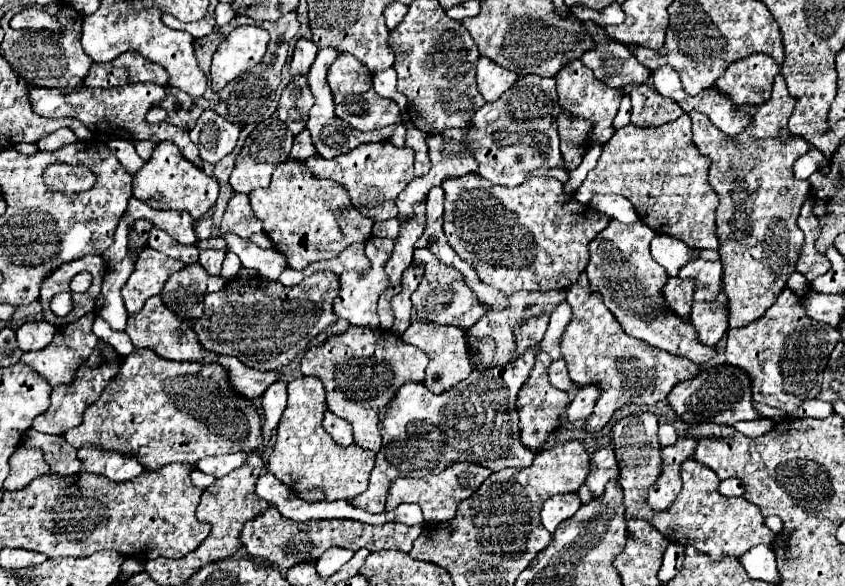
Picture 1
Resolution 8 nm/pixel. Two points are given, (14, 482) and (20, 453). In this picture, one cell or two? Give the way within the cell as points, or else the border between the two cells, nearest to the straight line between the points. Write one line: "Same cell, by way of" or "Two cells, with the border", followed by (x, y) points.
Same cell, by way of (18, 468)

